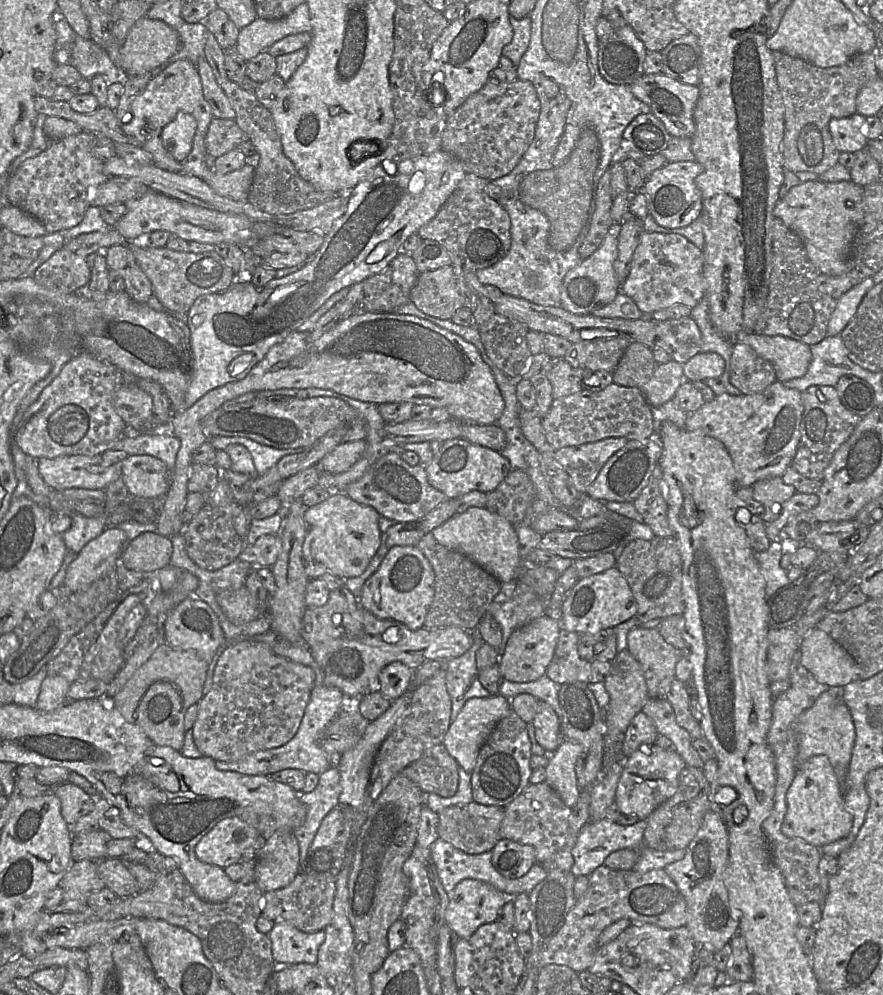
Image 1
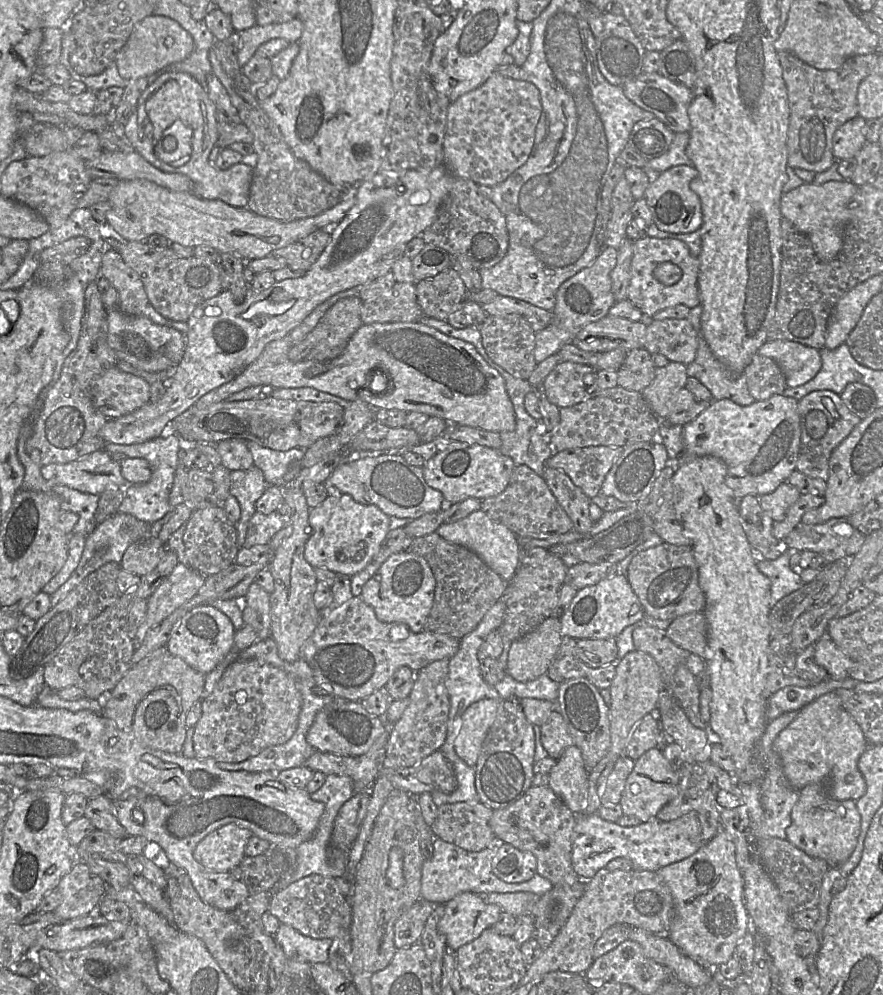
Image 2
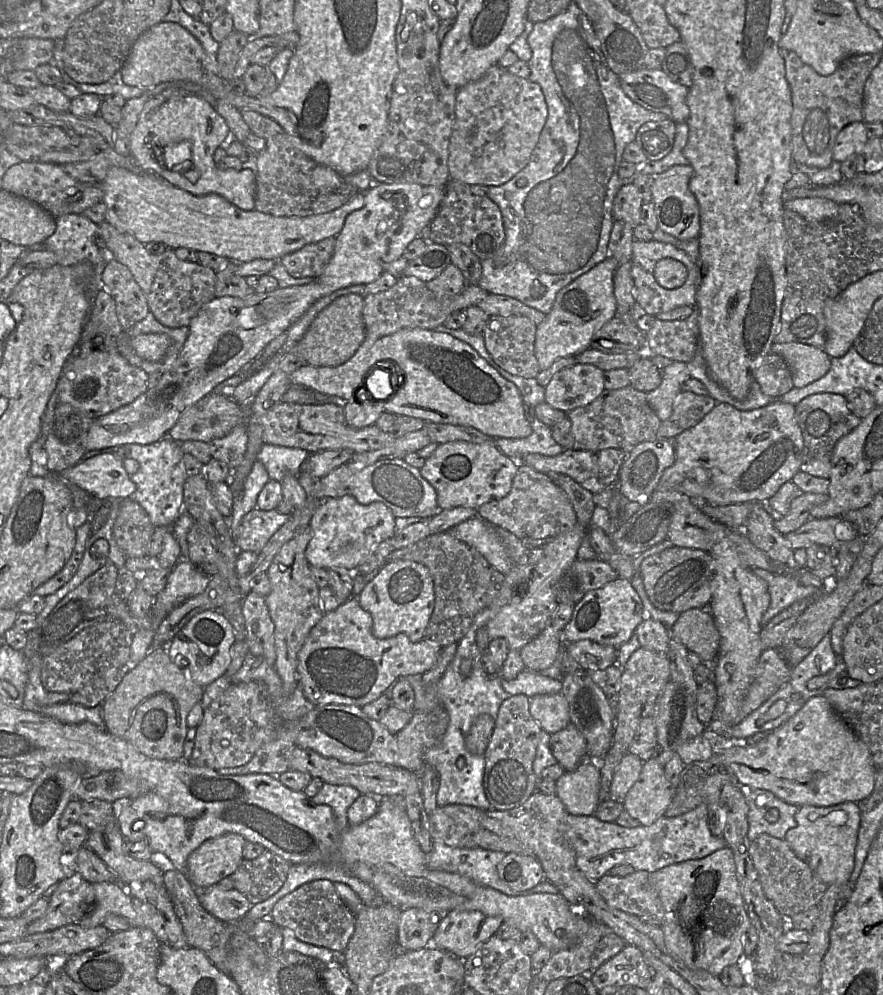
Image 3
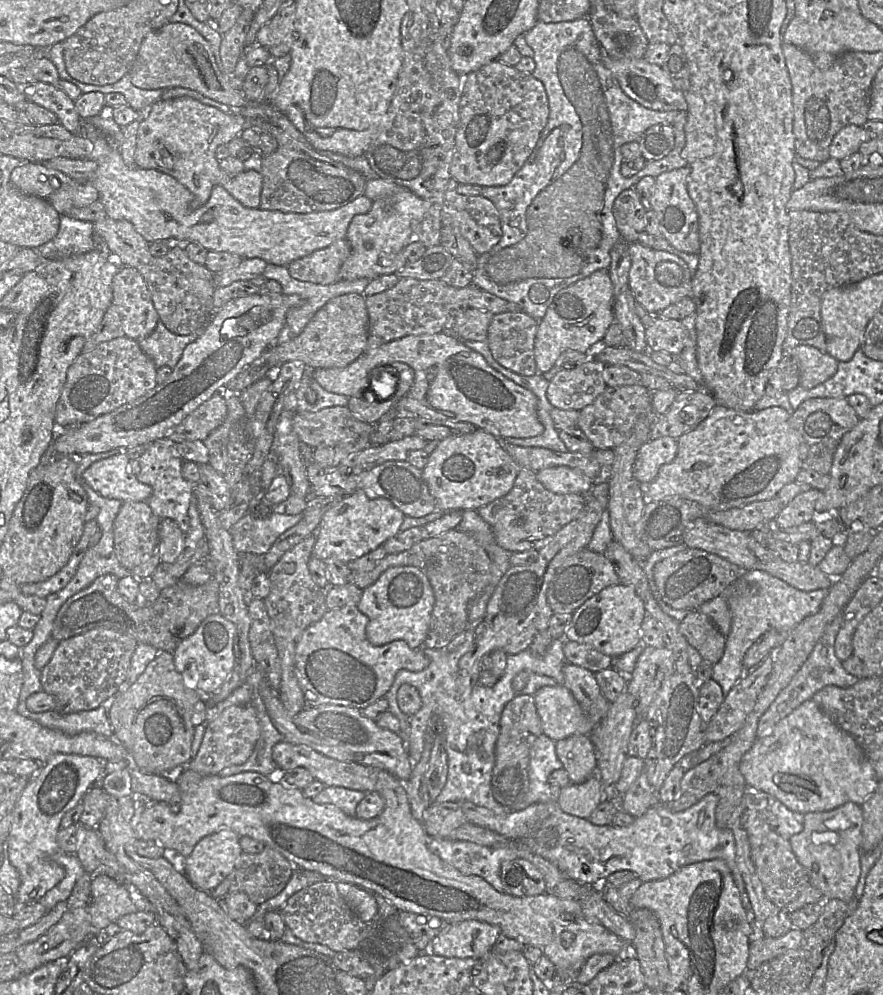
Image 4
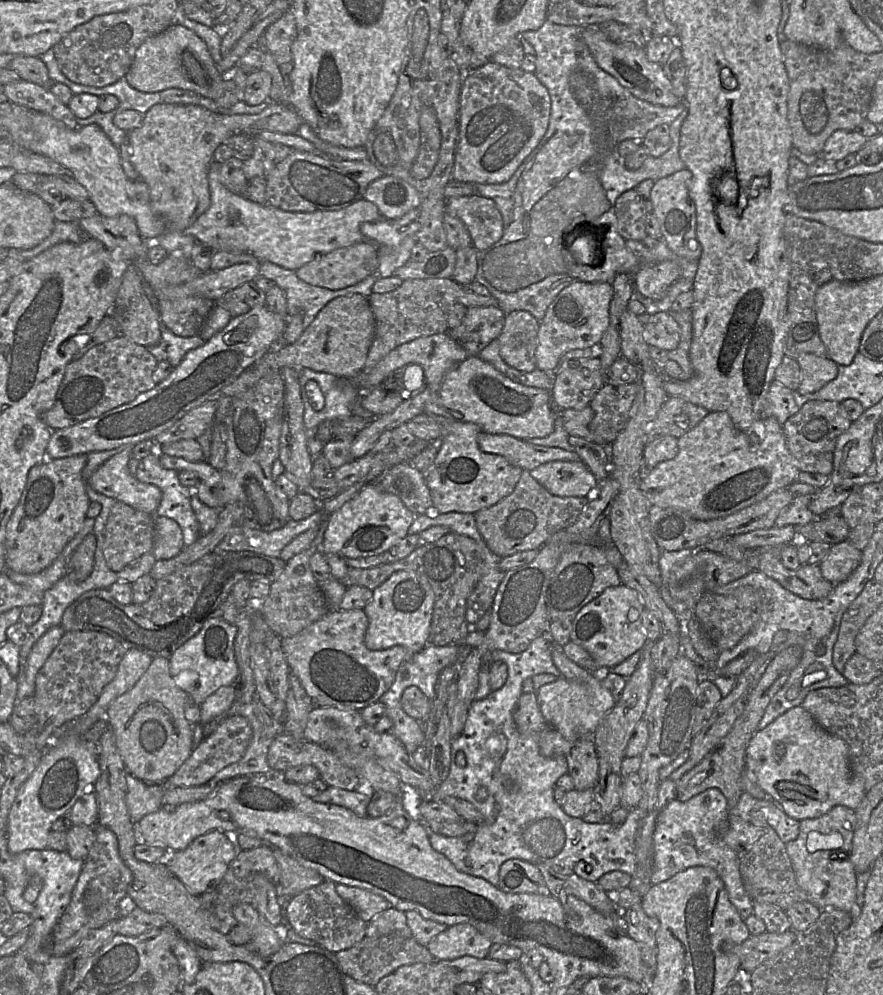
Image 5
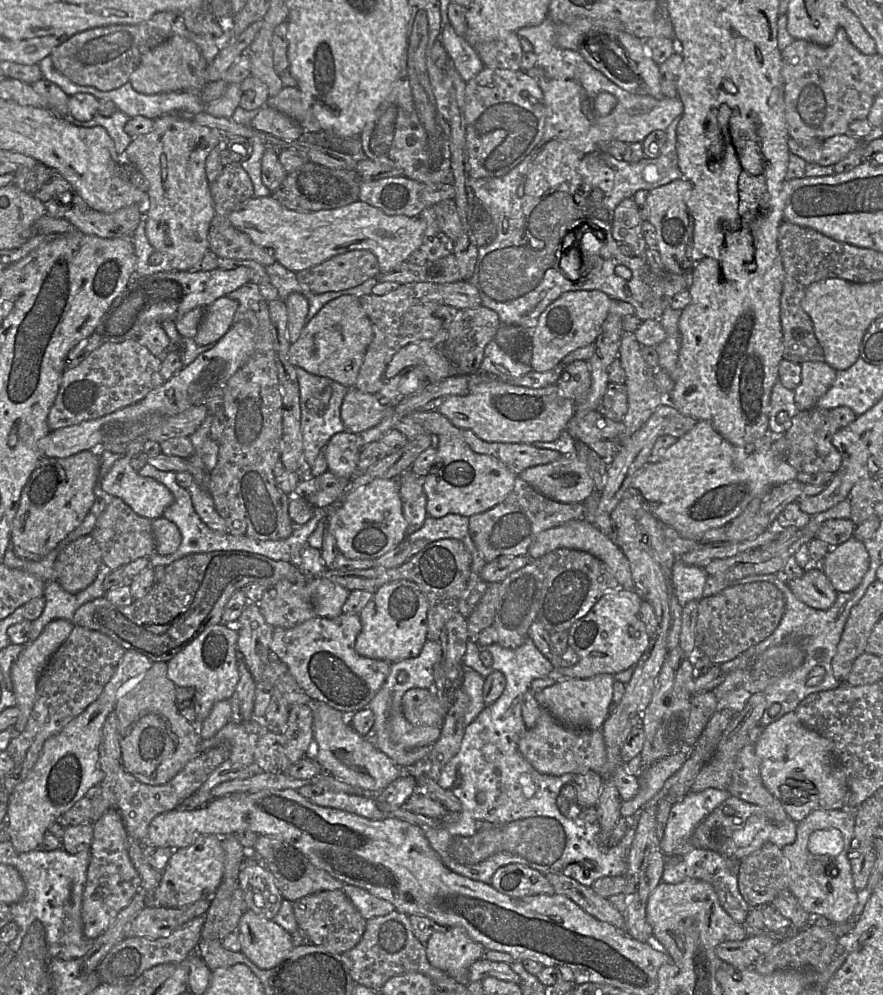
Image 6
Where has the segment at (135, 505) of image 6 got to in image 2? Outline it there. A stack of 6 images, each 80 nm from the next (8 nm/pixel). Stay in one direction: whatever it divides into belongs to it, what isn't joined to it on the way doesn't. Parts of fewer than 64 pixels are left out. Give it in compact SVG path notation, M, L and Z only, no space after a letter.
M99 450L72 462L47 464L41 467L41 474L53 486L65 485L82 493L101 496L108 488L125 488L128 484L122 476L120 462L115 461L111 454Z

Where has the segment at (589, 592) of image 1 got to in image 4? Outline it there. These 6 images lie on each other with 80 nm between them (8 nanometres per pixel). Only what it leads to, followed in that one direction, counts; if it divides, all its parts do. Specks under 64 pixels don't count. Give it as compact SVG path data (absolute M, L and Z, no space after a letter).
M618 583L593 595L573 613L565 638L591 645L599 652L616 658L633 650L641 642L641 626L646 614L644 603L634 587Z

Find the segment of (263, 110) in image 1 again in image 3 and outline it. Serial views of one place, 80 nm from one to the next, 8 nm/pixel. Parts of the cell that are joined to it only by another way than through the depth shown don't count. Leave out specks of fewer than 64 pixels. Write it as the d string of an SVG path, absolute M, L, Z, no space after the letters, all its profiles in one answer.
M241 110L244 121L250 131L266 140L265 148L257 153L258 170L256 172L255 210L273 216L306 217L331 212L349 202L360 191L345 181L345 177L333 168L314 161L298 149L289 134L271 117L253 110Z

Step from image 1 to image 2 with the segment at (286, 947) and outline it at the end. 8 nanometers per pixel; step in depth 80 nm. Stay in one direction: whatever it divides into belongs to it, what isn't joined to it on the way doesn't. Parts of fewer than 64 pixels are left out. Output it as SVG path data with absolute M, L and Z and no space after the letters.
M285 924L279 925L274 938L287 960L294 959L309 964L328 961L330 939L313 939Z

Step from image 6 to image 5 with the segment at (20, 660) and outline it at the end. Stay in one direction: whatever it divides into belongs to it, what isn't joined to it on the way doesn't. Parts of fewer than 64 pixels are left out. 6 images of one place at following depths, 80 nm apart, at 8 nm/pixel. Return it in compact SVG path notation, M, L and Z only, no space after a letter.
M60 625L53 626L33 645L27 659L25 670L26 681L33 688L35 688L36 676L39 670L45 664L64 634L65 631Z

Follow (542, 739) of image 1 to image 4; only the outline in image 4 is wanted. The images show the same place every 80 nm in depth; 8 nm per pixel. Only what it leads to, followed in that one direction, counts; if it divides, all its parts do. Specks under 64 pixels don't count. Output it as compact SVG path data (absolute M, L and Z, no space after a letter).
M573 735L556 741L556 755L571 783L584 783L597 774L597 753L590 735Z

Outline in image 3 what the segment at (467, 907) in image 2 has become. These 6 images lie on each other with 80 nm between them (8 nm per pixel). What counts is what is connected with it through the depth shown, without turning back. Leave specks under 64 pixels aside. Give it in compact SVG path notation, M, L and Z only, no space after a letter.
M452 910L445 913L432 938L434 947L465 959L494 936L503 920L480 911Z

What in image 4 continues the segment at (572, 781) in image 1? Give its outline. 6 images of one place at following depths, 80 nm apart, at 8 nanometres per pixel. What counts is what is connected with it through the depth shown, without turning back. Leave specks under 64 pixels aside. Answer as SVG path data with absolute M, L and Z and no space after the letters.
M596 773L584 783L570 783L561 788L557 801L559 807L564 812L580 818L588 819L604 800L602 784Z

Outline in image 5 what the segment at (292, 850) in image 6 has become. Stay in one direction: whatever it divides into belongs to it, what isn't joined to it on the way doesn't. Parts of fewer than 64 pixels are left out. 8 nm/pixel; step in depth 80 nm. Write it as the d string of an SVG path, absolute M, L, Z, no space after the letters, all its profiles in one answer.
M274 848L274 856L280 868L278 889L283 895L295 896L326 881L321 874L301 865L277 848Z

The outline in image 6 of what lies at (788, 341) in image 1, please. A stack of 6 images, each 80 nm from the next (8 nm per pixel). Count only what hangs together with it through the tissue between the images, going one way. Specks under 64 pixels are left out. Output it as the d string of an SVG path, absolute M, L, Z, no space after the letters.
M825 361L803 362L800 365L801 382L794 392L795 403L803 411L816 406L833 384L837 371Z

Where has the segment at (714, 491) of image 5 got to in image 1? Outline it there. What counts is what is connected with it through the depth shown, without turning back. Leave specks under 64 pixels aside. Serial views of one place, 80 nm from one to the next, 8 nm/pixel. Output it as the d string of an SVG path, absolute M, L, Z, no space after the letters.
M779 380L761 393L739 396L721 394L711 402L705 403L699 410L688 413L685 429L720 440L732 459L737 487L752 487L759 480L782 477L785 470L791 465L800 440L800 423L804 412L801 394L796 389L787 388Z

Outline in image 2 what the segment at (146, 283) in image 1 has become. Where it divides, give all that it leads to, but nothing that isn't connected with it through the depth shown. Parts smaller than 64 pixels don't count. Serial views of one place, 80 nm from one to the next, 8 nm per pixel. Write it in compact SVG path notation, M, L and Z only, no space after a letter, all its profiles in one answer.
M106 249L102 260L101 276L108 280L117 290L119 295L118 308L120 311L128 315L143 314L149 303L143 282L138 274L124 262L116 249Z

